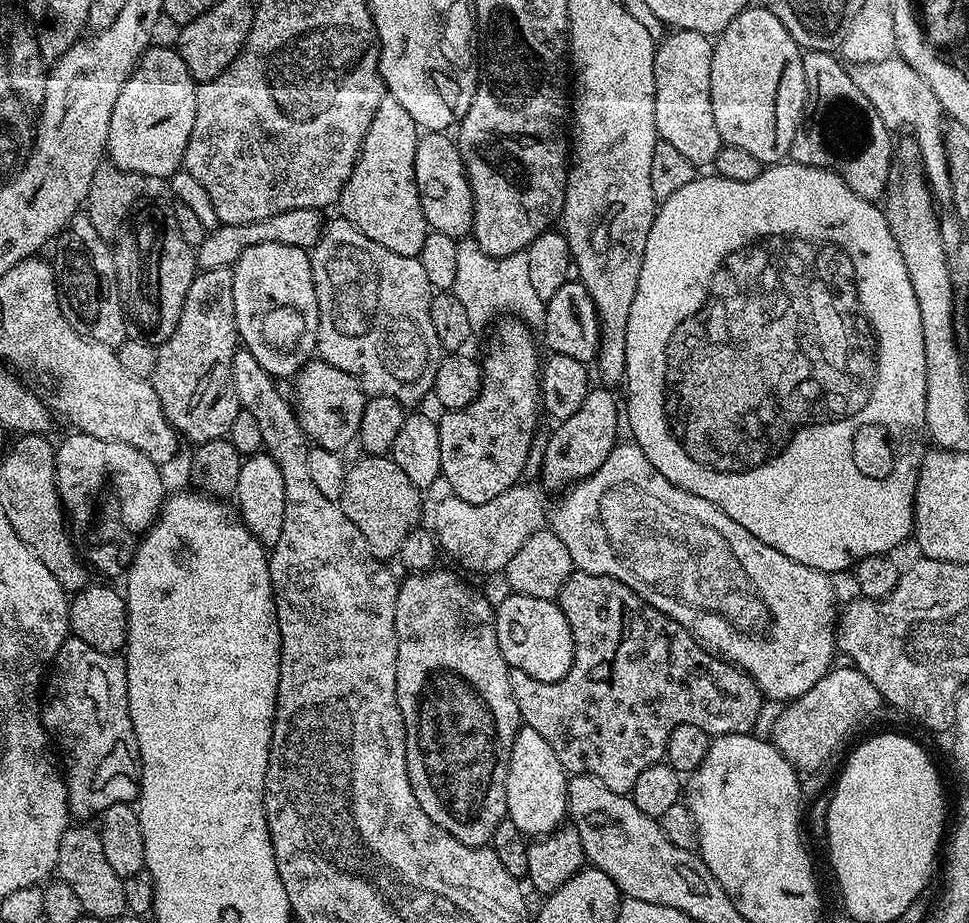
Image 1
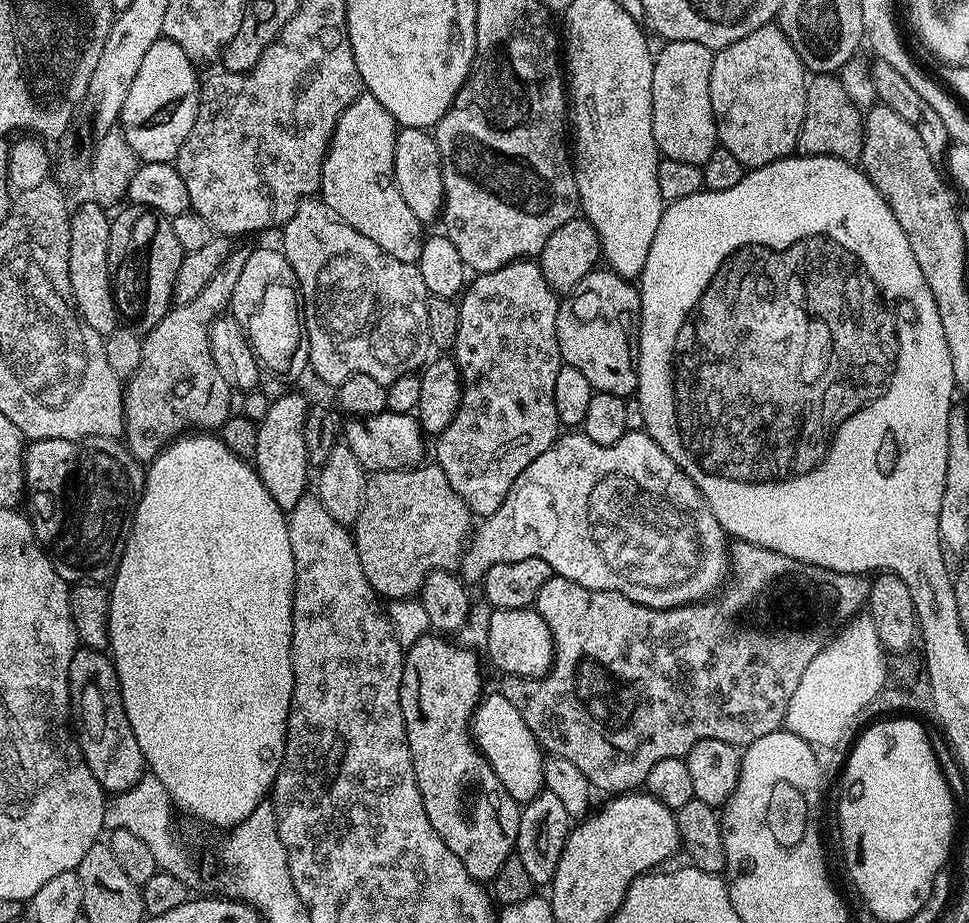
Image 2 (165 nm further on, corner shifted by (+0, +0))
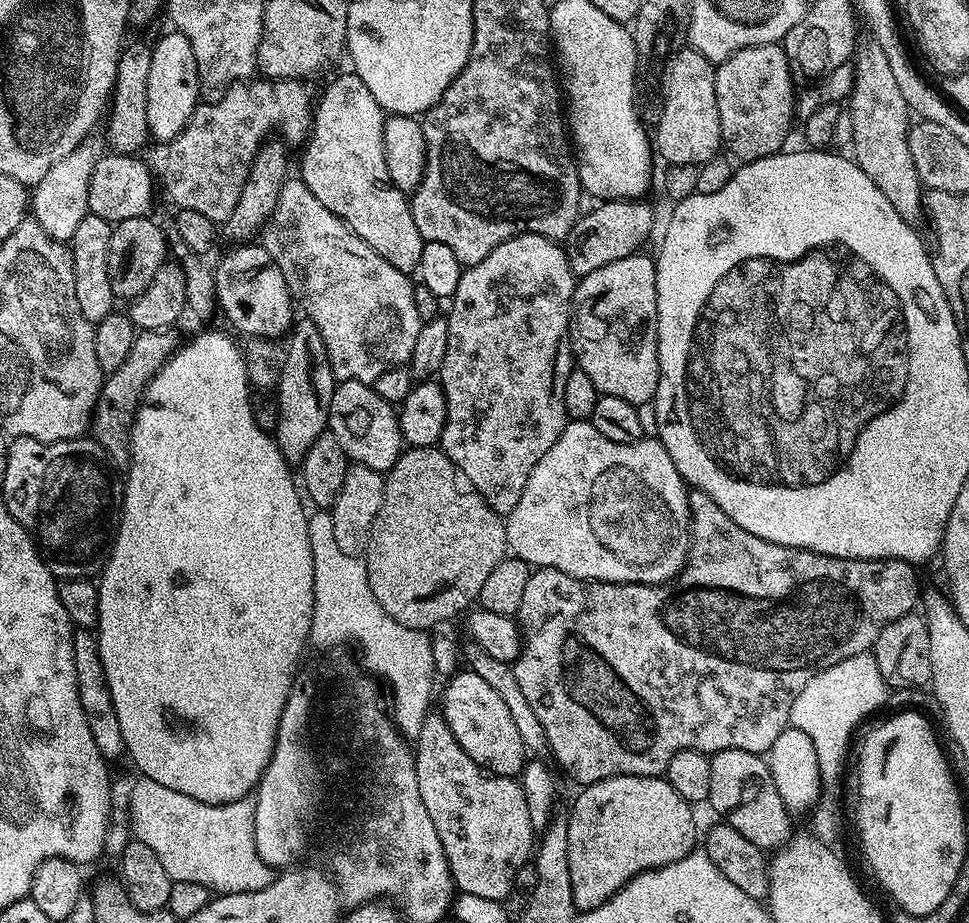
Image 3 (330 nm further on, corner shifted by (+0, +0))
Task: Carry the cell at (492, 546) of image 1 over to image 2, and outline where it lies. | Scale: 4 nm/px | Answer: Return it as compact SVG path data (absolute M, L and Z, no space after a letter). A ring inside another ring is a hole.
M580 430L569 432L572 432L569 436L561 435L545 452L538 454L538 458L534 458L534 462L530 462L530 466L526 466L526 470L518 474L518 478L512 483L510 494L506 494L506 502L502 502L502 506L498 506L494 514L479 521L478 527L471 533L470 543L465 547L463 556L460 557L459 575L465 581L480 582L483 581L484 575L490 570L492 564L518 562L522 558L533 556L542 558L542 562L550 565L555 575L570 578L578 582L578 586L586 586L590 590L621 592L626 598L651 608L677 608L680 604L695 604L709 599L729 575L730 560L726 553L729 551L730 544L726 539L724 527L720 525L718 518L714 518L710 506L704 501L704 496L694 486L692 479L676 465L674 458L670 458L670 454L663 452L658 442L654 442L654 438L650 438L643 430L637 430L637 432L629 430L613 444L594 442Z

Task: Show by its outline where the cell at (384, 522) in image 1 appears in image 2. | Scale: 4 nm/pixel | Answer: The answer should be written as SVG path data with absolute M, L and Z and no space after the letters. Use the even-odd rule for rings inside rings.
M424 462L398 472L374 472L367 477L364 505L354 525L356 553L377 597L388 602L406 600L419 593L430 573L459 565L473 528L472 513L454 494L439 464Z

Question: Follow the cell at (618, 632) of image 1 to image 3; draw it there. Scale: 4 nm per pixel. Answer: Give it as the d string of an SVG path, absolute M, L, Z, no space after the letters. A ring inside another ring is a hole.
M689 491L688 505L692 515L692 549L689 551L688 563L685 564L684 569L666 584L603 584L597 580L579 580L557 568L537 568L529 575L526 582L526 590L522 594L522 606L518 606L514 617L516 623L520 626L522 637L520 653L512 664L514 678L518 678L518 686L522 686L522 694L526 694L526 702L530 702L534 715L538 717L538 722L542 722L542 730L546 730L551 759L556 759L560 763L561 770L577 780L577 785L587 786L615 776L660 776L667 773L670 758L674 758L674 754L678 754L682 750L698 750L705 754L730 750L731 748L734 750L750 750L761 754L771 752L774 742L778 742L778 734L782 734L784 729L789 727L794 698L798 698L798 694L802 694L802 686L806 686L806 682L810 682L810 678L814 678L814 674L819 672L821 668L829 668L846 658L854 658L858 654L869 651L875 645L878 634L882 634L882 630L886 626L890 626L890 622L894 622L905 616L907 612L913 611L921 599L922 587L920 588L920 580L916 577L917 569L913 565L907 564L905 560L847 560L846 558L823 556L817 552L806 552L803 548L791 548L774 542L766 542L766 538L758 538L758 534L750 534L750 530L742 530L742 526L738 526L738 522L734 522L734 518L730 518L726 514L726 510L722 510L722 506L718 506L718 502L714 502L714 498L710 498L710 494L705 492Z

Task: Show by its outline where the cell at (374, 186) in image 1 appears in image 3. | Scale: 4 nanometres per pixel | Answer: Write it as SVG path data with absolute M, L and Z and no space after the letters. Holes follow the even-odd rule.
M348 70L345 76L332 80L324 93L319 93L312 114L312 131L303 145L299 179L362 242L366 242L390 266L412 274L422 258L424 239L414 226L409 197L390 182L386 170L386 154L382 146L382 130L386 113L370 94L366 82Z

